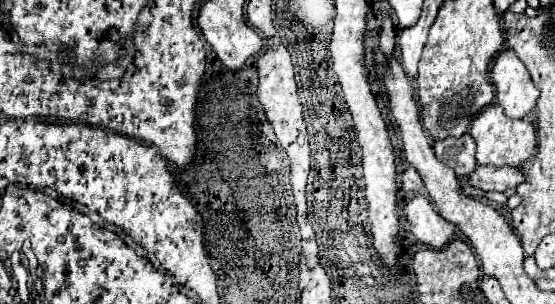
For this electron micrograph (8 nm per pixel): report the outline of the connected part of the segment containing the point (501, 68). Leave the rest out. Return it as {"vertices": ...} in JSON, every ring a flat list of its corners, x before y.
{"vertices":[[504,50,496,56,490,82,496,90,496,102,510,118,524,118,536,108,538,88,534,86,526,66,516,58,512,50]]}

